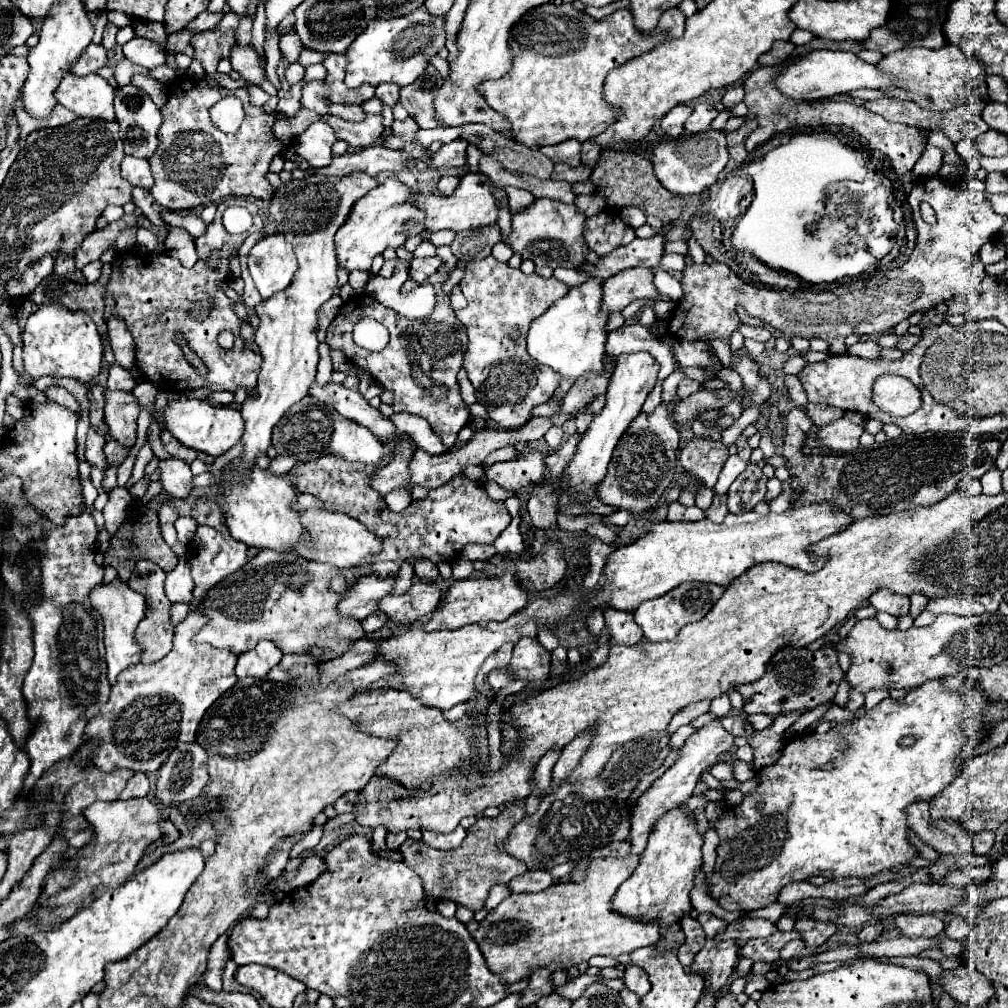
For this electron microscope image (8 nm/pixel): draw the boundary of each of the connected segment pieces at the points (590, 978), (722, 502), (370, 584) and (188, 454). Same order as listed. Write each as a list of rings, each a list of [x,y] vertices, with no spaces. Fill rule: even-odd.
[[[583,973],[583,975],[579,975],[577,979],[567,981],[563,987],[557,987],[557,989],[555,989],[555,993],[559,993],[559,995],[563,995],[565,999],[573,1001],[573,999],[581,997],[581,991],[585,991],[585,987],[587,987],[587,985],[597,983],[597,981],[601,981],[601,979],[603,979],[601,975],[587,975],[587,973]]]
[[[715,495],[711,507],[705,509],[705,517],[709,521],[715,521],[715,523],[721,521],[727,513],[729,513],[729,509],[727,509],[727,495]]]
[[[377,575],[361,577],[355,591],[351,591],[339,603],[341,615],[351,615],[355,619],[365,619],[367,615],[375,613],[377,611],[377,601],[393,591],[395,581],[397,581],[397,575],[389,575],[385,579],[381,579]]]
[[[163,431],[163,433],[161,433],[161,443],[163,443],[163,447],[171,453],[171,457],[175,457],[175,459],[183,459],[185,463],[191,463],[193,459],[199,457],[199,451],[185,447],[185,445],[179,443],[169,431]]]

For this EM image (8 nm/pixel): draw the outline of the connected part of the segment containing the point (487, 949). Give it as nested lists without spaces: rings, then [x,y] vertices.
[[[625,855],[625,857],[603,857],[603,859],[593,859],[587,877],[581,883],[553,883],[551,887],[539,891],[539,893],[519,893],[519,895],[509,895],[503,899],[489,915],[485,917],[485,925],[481,923],[473,939],[477,941],[487,967],[493,973],[503,973],[505,983],[515,983],[523,979],[525,975],[531,973],[533,967],[549,967],[551,971],[557,971],[557,965],[569,967],[569,965],[579,965],[583,961],[589,961],[593,955],[611,955],[619,957],[623,953],[631,953],[637,947],[645,945],[655,945],[661,939],[659,933],[659,923],[657,921],[643,921],[643,919],[631,919],[629,915],[619,915],[613,913],[611,909],[611,899],[619,885],[633,875],[641,861],[641,855]]]

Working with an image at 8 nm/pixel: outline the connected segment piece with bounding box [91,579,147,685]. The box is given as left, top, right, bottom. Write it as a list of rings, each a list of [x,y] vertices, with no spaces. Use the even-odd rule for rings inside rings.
[[[115,579],[109,585],[101,585],[97,589],[91,591],[91,603],[93,607],[101,613],[103,617],[103,625],[105,625],[105,661],[109,667],[107,677],[111,679],[111,685],[117,683],[117,675],[129,667],[141,661],[141,647],[135,643],[135,629],[139,625],[139,621],[145,617],[145,597],[141,593],[135,593],[127,587],[127,583]]]

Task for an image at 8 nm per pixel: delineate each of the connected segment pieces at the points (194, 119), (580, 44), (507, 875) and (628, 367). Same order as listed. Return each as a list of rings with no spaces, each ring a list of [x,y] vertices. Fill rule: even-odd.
[[[177,77],[167,91],[169,99],[163,113],[163,125],[159,127],[159,145],[155,155],[149,159],[153,171],[153,187],[151,195],[161,207],[171,211],[195,209],[199,205],[219,203],[227,197],[257,197],[257,199],[271,199],[273,187],[267,181],[269,163],[275,155],[279,155],[293,139],[297,139],[313,121],[329,121],[337,139],[343,139],[355,149],[363,149],[375,145],[385,127],[381,115],[365,115],[363,121],[345,121],[337,115],[319,115],[315,111],[299,109],[297,115],[287,117],[281,111],[267,113],[263,107],[255,107],[249,101],[247,89],[213,89],[205,81],[195,81],[191,77]],[[235,95],[243,101],[245,121],[235,135],[227,135],[219,131],[211,117],[209,107],[213,107],[219,99]]]
[[[545,3],[545,5],[539,5],[535,9],[531,9],[527,15],[521,17],[521,21],[513,27],[513,35],[511,35],[511,47],[513,47],[513,67],[507,75],[503,75],[501,79],[495,79],[495,81],[485,81],[479,85],[479,93],[485,97],[485,101],[489,103],[489,107],[493,107],[495,111],[499,111],[501,115],[505,115],[511,123],[511,131],[515,133],[515,139],[527,147],[531,145],[555,145],[555,143],[561,143],[561,141],[567,141],[567,139],[579,139],[579,141],[587,141],[591,137],[597,137],[601,135],[611,123],[615,123],[617,119],[617,113],[621,113],[621,109],[615,109],[613,105],[609,105],[603,97],[603,83],[605,83],[605,77],[611,69],[623,65],[625,61],[653,49],[657,43],[661,43],[665,39],[665,33],[659,33],[659,35],[653,35],[653,33],[641,33],[635,29],[633,25],[633,15],[629,9],[617,9],[615,13],[611,13],[609,17],[601,19],[601,21],[595,21],[593,17],[589,17],[587,13],[579,11],[573,7],[573,3],[563,3],[561,7],[555,7],[553,3]]]
[[[511,803],[507,805],[495,819],[481,817],[473,827],[467,829],[467,837],[463,845],[459,845],[453,851],[439,851],[431,849],[423,841],[407,839],[403,847],[399,847],[399,853],[403,861],[423,879],[425,895],[433,897],[435,901],[453,901],[455,905],[467,907],[471,911],[479,911],[485,907],[487,893],[497,883],[509,883],[513,877],[527,871],[523,863],[515,861],[513,857],[499,853],[497,843],[503,841],[511,827],[519,823],[519,819],[525,817],[525,805],[523,803]]]
[[[639,351],[639,353],[629,353],[629,355],[621,355],[617,359],[617,365],[615,365],[615,371],[613,371],[613,377],[609,381],[609,387],[607,387],[607,403],[605,407],[601,409],[601,413],[595,415],[593,423],[589,425],[589,429],[583,433],[581,437],[581,443],[577,447],[577,455],[573,457],[573,461],[565,467],[565,473],[567,473],[567,481],[569,481],[569,487],[575,489],[575,491],[583,491],[591,497],[591,501],[587,505],[569,505],[563,509],[563,513],[567,515],[581,515],[581,513],[599,513],[599,515],[611,515],[613,511],[617,511],[615,507],[605,505],[601,503],[593,489],[595,489],[595,483],[599,483],[605,475],[605,469],[611,461],[611,455],[613,455],[613,449],[619,441],[619,437],[623,435],[623,431],[629,427],[631,419],[635,419],[635,415],[639,415],[643,403],[645,403],[645,397],[649,395],[649,391],[653,389],[655,381],[657,381],[657,371],[659,371],[659,363],[653,359],[651,353],[647,351]]]

